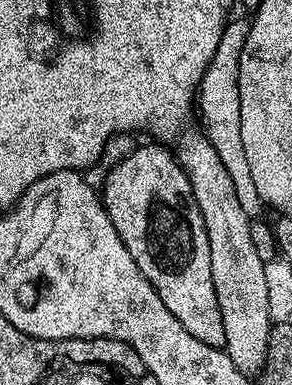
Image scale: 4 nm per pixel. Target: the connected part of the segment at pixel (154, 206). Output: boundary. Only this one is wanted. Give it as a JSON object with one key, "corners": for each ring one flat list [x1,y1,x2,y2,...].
{"corners":[[159,143,147,144,151,145,143,145,140,149,135,149,132,153,125,154,108,171,107,178,103,181,103,189,101,185,103,207,113,223,117,235,121,237,121,243,125,243,129,255,133,255,133,263,137,263,141,275,145,275,145,279,149,279,149,283,157,291,157,295,161,295,161,303,165,303,165,307,169,307,169,311,173,311,173,315,177,315,177,323,181,323,181,327,185,327,185,331,189,331,189,335,193,335,193,339,201,339,201,343,209,343,209,347,223,349,223,344,225,343,225,323,221,323,221,307,217,307,217,291,213,287,213,271,211,270,211,260,209,259,209,239,205,235,205,227,199,214,199,208,195,205,195,198,191,196,186,180,180,179,174,185,169,178,163,177,163,173,171,173,174,169,177,169,177,161,174,161,170,153,165,150,168,148]]}

